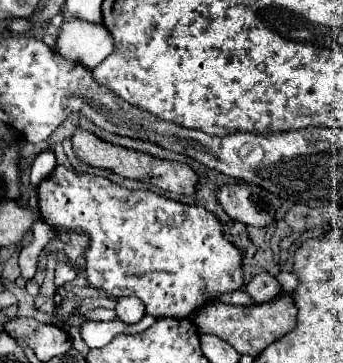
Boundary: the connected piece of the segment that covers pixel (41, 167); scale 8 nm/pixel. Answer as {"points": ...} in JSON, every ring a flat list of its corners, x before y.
{"points":[[49,150,41,152,41,154,35,158,33,166,31,166,31,184,33,184,33,186,39,186,39,182,45,180,45,178,53,172,55,164,57,164,57,162,55,162,55,154,53,154,53,152,49,152]]}

